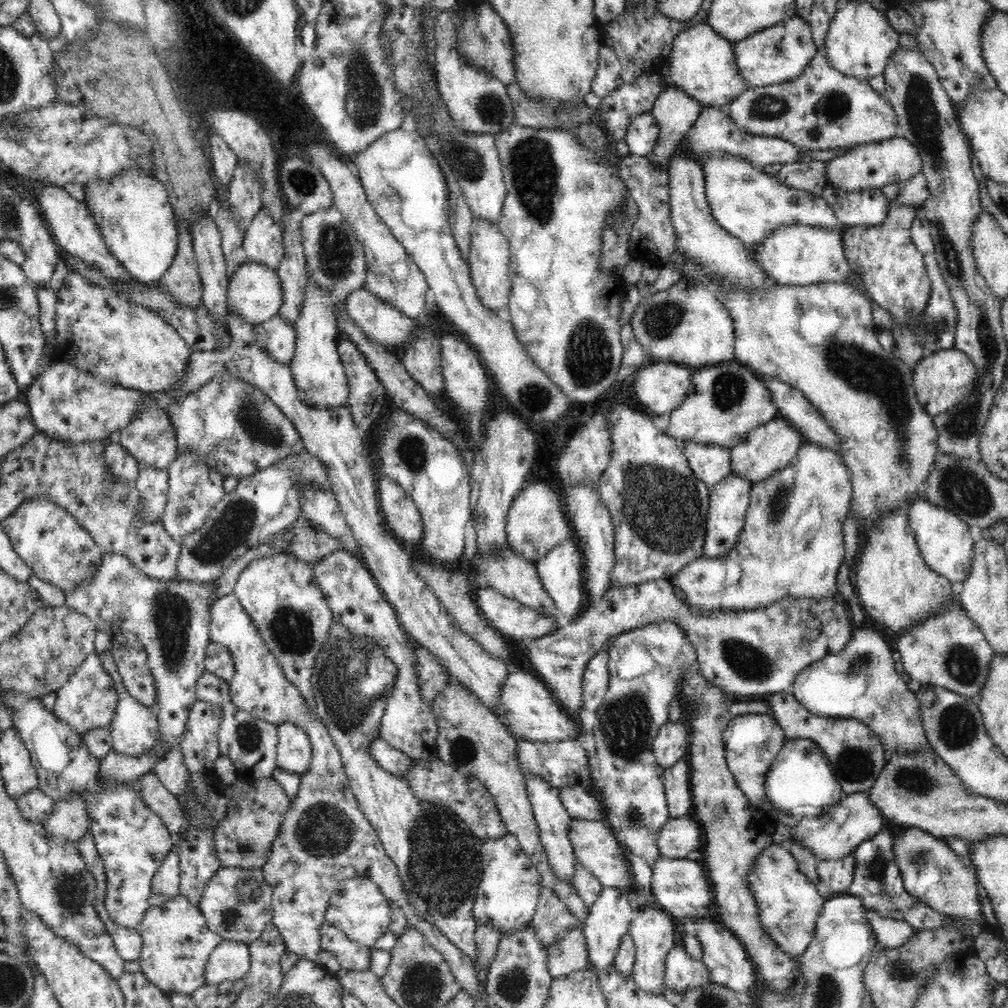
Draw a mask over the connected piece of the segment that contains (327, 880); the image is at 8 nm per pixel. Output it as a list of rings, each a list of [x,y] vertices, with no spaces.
[[[232,592],[216,599],[210,607],[209,631],[212,641],[228,647],[235,662],[234,676],[229,682],[230,701],[238,711],[251,714],[275,726],[280,721],[290,721],[304,729],[310,737],[314,756],[309,769],[301,776],[297,795],[291,799],[288,810],[266,864],[261,866],[264,880],[272,887],[272,923],[284,937],[287,952],[302,959],[318,959],[321,948],[321,927],[329,906],[332,891],[342,880],[362,876],[372,879],[391,905],[403,910],[410,926],[416,926],[422,937],[438,950],[450,966],[452,975],[464,993],[480,1002],[483,988],[475,964],[452,944],[440,928],[420,919],[410,905],[408,893],[402,884],[398,867],[384,850],[383,844],[362,812],[344,770],[341,754],[330,736],[327,726],[311,710],[300,691],[288,682],[279,662],[265,646],[264,639],[252,624],[250,615],[244,610]]]

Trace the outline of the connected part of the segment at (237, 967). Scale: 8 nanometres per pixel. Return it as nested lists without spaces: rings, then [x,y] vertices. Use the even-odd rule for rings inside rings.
[[[232,940],[223,942],[210,954],[206,963],[204,985],[218,985],[244,979],[251,968],[249,946]]]

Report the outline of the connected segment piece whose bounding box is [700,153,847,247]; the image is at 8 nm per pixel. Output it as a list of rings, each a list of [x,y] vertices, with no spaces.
[[[714,153],[700,160],[705,176],[705,195],[716,223],[732,236],[739,238],[744,245],[750,247],[764,240],[776,228],[786,224],[810,224],[815,228],[824,228],[842,235],[847,226],[838,223],[834,209],[824,200],[806,190],[790,188],[780,183],[775,175],[769,175],[763,169],[758,169],[750,161],[730,153]]]

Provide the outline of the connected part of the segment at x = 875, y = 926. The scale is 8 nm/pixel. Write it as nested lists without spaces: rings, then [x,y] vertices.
[[[866,908],[866,920],[868,920],[868,923],[870,923],[870,927],[872,927],[872,931],[874,931],[874,935],[876,935],[878,947],[881,946],[884,948],[900,948],[902,944],[908,944],[908,940],[912,940],[912,936],[916,936],[916,932],[922,932],[916,931],[916,928],[910,927],[908,923],[896,921],[890,918],[884,918],[878,912],[874,913],[872,909],[868,908]]]

